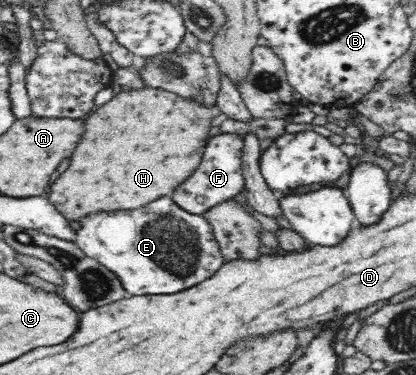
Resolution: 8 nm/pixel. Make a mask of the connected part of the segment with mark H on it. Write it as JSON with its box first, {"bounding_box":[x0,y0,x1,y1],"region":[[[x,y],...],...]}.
{"bounding_box":[47,85,220,222],"region":[[[149,85],[144,89],[118,92],[111,100],[98,106],[92,115],[88,115],[70,167],[52,183],[50,197],[47,198],[66,219],[80,222],[92,214],[138,209],[159,197],[170,196],[198,167],[209,138],[210,123],[220,113],[217,105],[206,107]]]}

